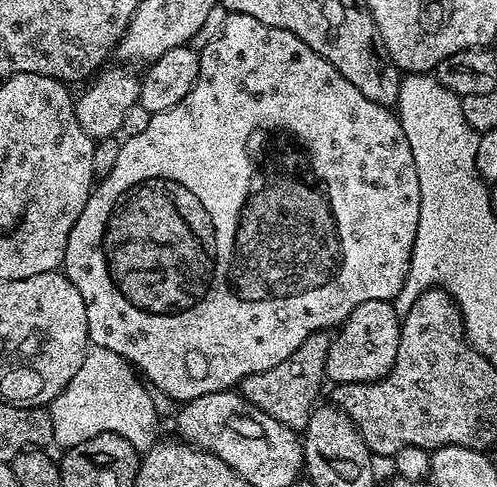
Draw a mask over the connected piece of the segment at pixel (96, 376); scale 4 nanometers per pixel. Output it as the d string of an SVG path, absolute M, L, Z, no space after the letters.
M105 347L88 348L77 375L69 379L61 395L52 399L49 406L54 444L66 451L102 433L116 433L135 449L150 449L157 440L159 413L146 388L140 374L121 355L105 351Z

